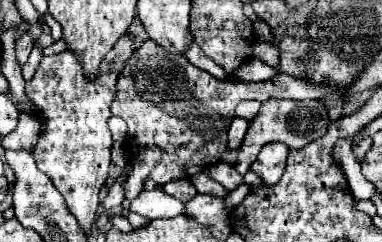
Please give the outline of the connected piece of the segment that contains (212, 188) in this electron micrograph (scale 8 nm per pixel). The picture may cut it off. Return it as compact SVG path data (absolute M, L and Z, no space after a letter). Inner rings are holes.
M205 172L195 174L195 178L191 178L191 182L197 188L197 192L201 192L201 194L211 194L211 196L217 196L217 198L223 198L223 196L229 194L229 190L223 188L219 182L205 180Z

